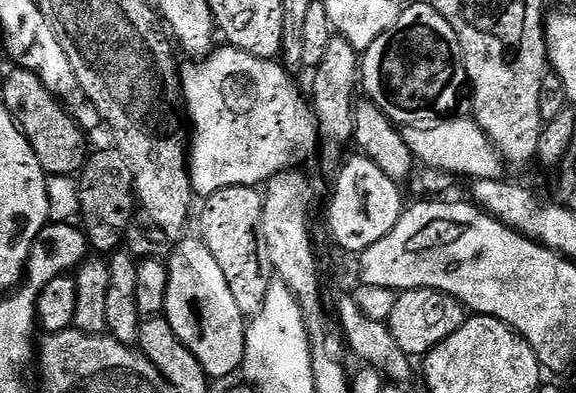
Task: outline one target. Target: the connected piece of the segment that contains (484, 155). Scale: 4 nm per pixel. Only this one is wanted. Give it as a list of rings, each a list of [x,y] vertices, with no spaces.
[[[472,117],[439,119],[428,125],[409,125],[401,131],[401,136],[403,141],[407,141],[407,149],[411,149],[418,164],[425,163],[421,165],[434,171],[444,171],[450,177],[466,175],[469,181],[501,179],[507,170],[505,160]]]

